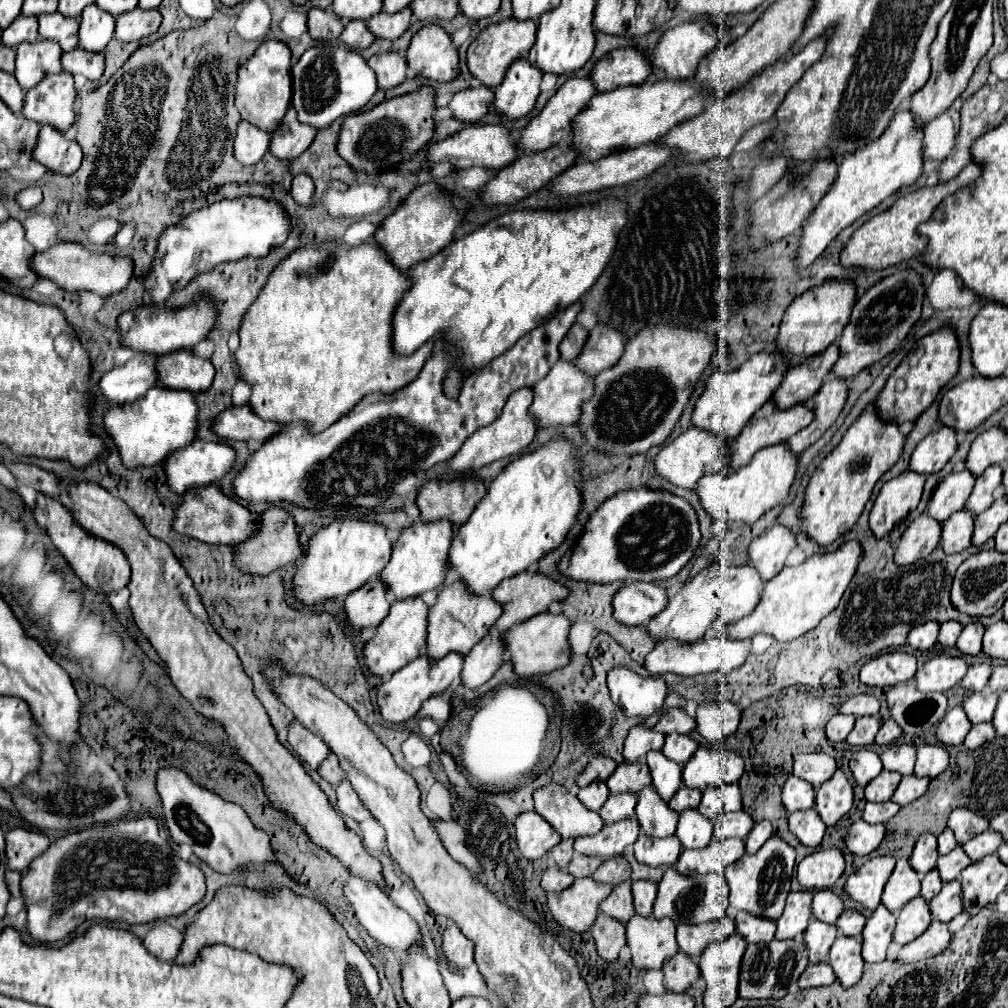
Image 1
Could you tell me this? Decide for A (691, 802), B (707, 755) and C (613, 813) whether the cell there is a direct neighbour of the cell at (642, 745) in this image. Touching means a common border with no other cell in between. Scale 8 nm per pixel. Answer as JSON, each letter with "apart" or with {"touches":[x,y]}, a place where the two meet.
{"A":"apart","B":"apart","C":"apart"}

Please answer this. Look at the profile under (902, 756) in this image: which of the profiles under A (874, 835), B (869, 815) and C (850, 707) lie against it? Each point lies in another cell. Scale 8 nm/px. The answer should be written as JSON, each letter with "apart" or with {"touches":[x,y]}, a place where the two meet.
{"A":"apart","B":"apart","C":"apart"}

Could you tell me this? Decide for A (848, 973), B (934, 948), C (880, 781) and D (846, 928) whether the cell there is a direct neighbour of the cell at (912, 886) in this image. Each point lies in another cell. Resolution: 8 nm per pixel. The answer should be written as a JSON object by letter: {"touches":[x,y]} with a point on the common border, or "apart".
{"A":"apart","B":"apart","C":"apart","D":"apart"}

